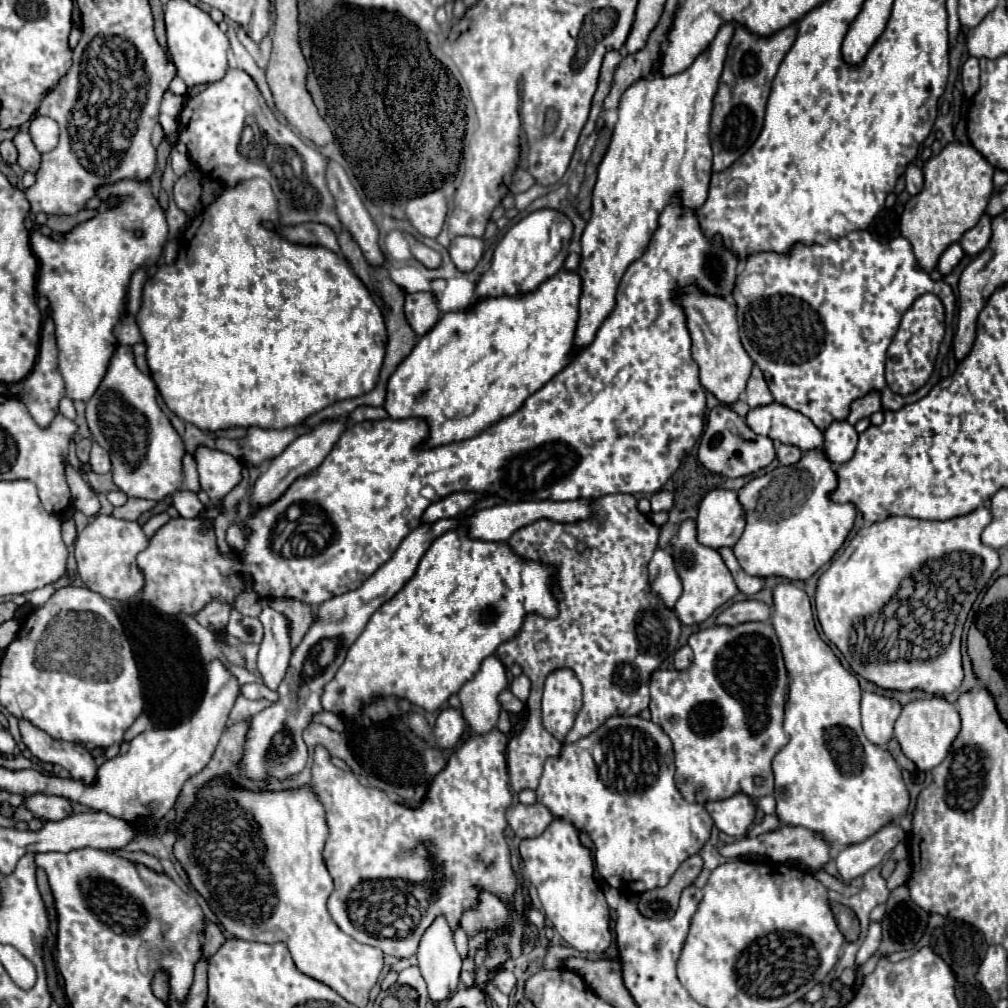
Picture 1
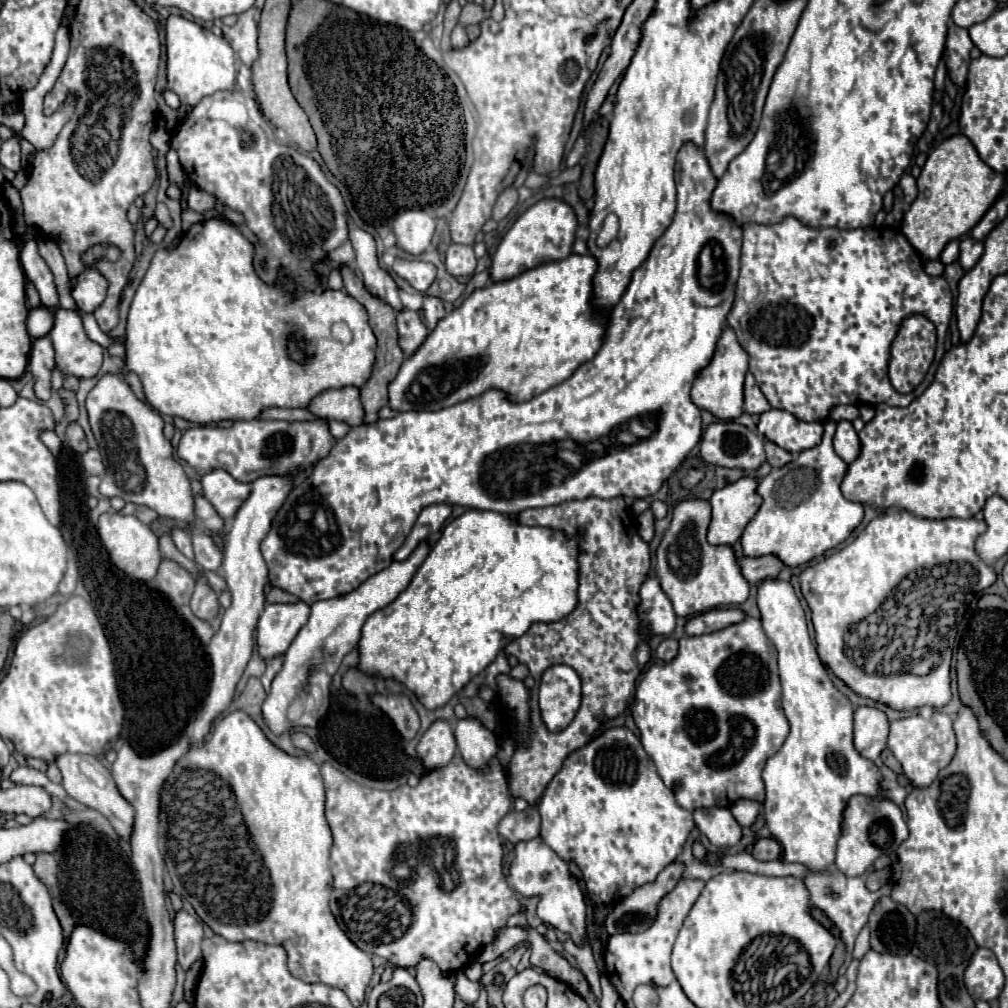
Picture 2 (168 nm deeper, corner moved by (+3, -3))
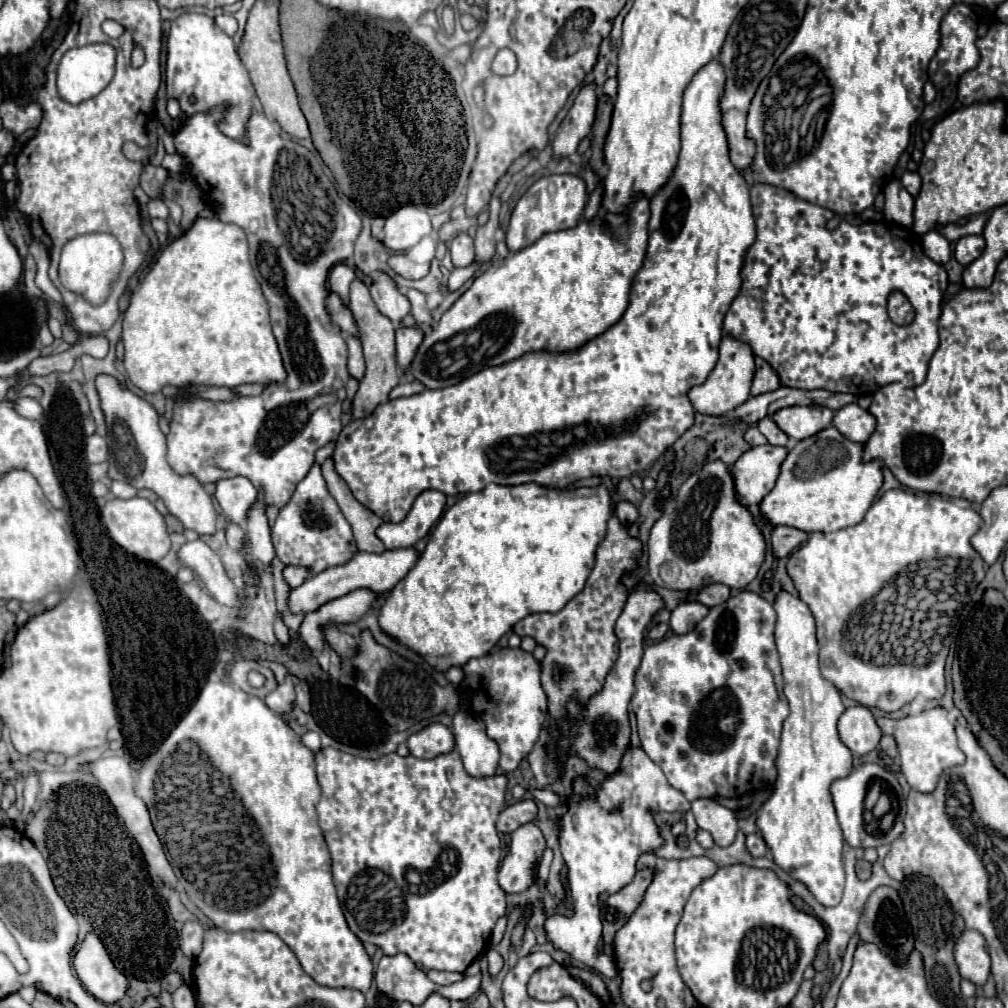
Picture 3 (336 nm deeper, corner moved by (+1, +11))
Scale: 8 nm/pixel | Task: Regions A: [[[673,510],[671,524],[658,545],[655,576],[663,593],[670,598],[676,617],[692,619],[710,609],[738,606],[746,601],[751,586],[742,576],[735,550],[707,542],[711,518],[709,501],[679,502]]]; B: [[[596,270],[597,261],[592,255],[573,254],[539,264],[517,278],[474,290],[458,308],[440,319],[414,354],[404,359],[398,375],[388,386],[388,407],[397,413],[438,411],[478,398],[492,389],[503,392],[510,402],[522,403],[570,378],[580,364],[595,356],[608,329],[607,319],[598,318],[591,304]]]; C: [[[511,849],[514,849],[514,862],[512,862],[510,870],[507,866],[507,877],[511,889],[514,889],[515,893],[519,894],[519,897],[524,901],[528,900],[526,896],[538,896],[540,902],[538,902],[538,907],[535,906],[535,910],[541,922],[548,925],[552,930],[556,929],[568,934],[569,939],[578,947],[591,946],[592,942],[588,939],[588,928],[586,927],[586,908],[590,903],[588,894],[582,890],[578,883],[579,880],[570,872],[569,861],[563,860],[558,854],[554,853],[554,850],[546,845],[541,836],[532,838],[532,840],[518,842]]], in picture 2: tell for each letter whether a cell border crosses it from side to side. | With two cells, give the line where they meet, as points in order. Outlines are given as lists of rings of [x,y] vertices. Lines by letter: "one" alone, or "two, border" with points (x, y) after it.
A: one
B: one
C: one

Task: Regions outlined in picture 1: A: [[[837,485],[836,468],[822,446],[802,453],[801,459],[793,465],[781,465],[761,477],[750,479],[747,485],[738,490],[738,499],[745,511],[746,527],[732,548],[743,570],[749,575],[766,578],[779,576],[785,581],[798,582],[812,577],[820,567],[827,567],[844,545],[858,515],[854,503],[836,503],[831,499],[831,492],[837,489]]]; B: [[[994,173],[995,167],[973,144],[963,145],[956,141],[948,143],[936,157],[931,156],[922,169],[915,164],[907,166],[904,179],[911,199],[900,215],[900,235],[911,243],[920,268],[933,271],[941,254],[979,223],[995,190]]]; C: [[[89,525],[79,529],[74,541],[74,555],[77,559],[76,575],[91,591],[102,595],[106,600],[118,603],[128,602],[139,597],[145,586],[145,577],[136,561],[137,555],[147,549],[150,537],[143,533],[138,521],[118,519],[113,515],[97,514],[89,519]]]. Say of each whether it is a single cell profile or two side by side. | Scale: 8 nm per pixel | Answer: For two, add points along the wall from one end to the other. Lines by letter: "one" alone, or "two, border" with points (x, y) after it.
A: one
B: two, border (922, 169), (922, 188), (911, 196)
C: one

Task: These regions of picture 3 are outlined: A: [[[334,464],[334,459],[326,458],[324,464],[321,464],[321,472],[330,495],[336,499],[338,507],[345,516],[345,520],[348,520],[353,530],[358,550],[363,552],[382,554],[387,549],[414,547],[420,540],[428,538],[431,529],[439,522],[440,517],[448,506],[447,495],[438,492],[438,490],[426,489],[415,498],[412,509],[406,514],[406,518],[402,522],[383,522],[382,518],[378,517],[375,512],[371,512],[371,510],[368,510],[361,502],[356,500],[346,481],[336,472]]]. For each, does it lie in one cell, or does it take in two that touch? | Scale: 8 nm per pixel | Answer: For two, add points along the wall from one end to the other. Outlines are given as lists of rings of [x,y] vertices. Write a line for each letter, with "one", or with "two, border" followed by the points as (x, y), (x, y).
A: two, border (383, 523), (374, 532), (387, 548)

